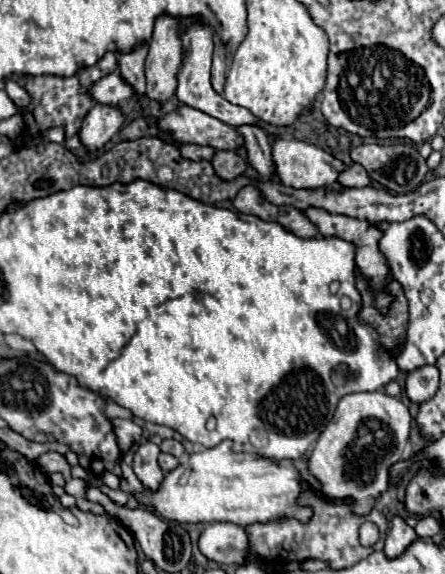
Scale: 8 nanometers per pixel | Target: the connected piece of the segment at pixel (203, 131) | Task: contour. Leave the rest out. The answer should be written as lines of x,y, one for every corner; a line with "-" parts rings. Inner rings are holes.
180,106
178,110
166,114
158,126
162,130
170,130
174,140
180,144
208,144
216,150
238,150
244,146
244,138
236,132
236,128
190,106

